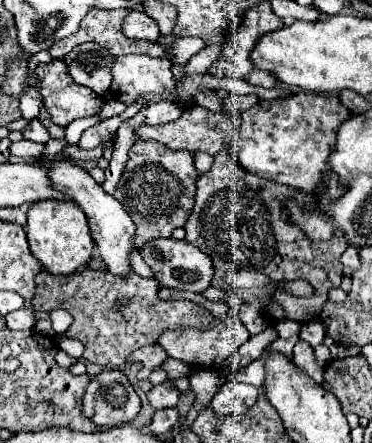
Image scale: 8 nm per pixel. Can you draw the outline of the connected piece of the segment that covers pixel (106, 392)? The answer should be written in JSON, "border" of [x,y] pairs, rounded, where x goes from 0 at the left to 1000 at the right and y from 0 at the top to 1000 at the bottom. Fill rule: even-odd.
{"border":[[[277,835],[228,876],[223,935],[261,962],[331,962],[379,926],[379,903],[325,835]]]}

